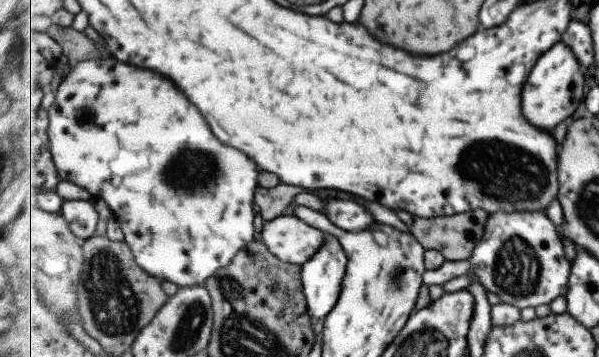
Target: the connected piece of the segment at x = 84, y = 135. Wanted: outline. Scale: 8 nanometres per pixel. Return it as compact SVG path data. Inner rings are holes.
M104 58L76 62L68 79L60 80L53 84L52 88L52 96L46 104L51 119L49 146L61 179L85 187L94 197L104 198L104 201L112 208L114 216L122 224L125 243L128 243L135 255L135 260L140 267L144 268L144 271L162 282L176 283L181 287L202 286L213 275L216 275L218 270L230 266L236 255L255 241L254 193L256 193L256 187L259 186L259 175L262 171L258 169L257 163L254 163L248 155L244 155L244 151L236 147L226 147L212 133L208 121L198 111L198 107L170 79L162 75L154 75L154 71L150 69L128 65L118 59Z

